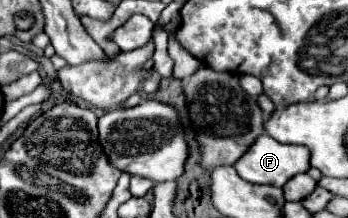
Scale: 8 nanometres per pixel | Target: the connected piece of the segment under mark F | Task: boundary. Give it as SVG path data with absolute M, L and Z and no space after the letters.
M261 134L251 150L247 150L247 156L235 164L235 170L251 184L283 186L293 176L311 168L309 158L309 148L281 144L267 134Z

